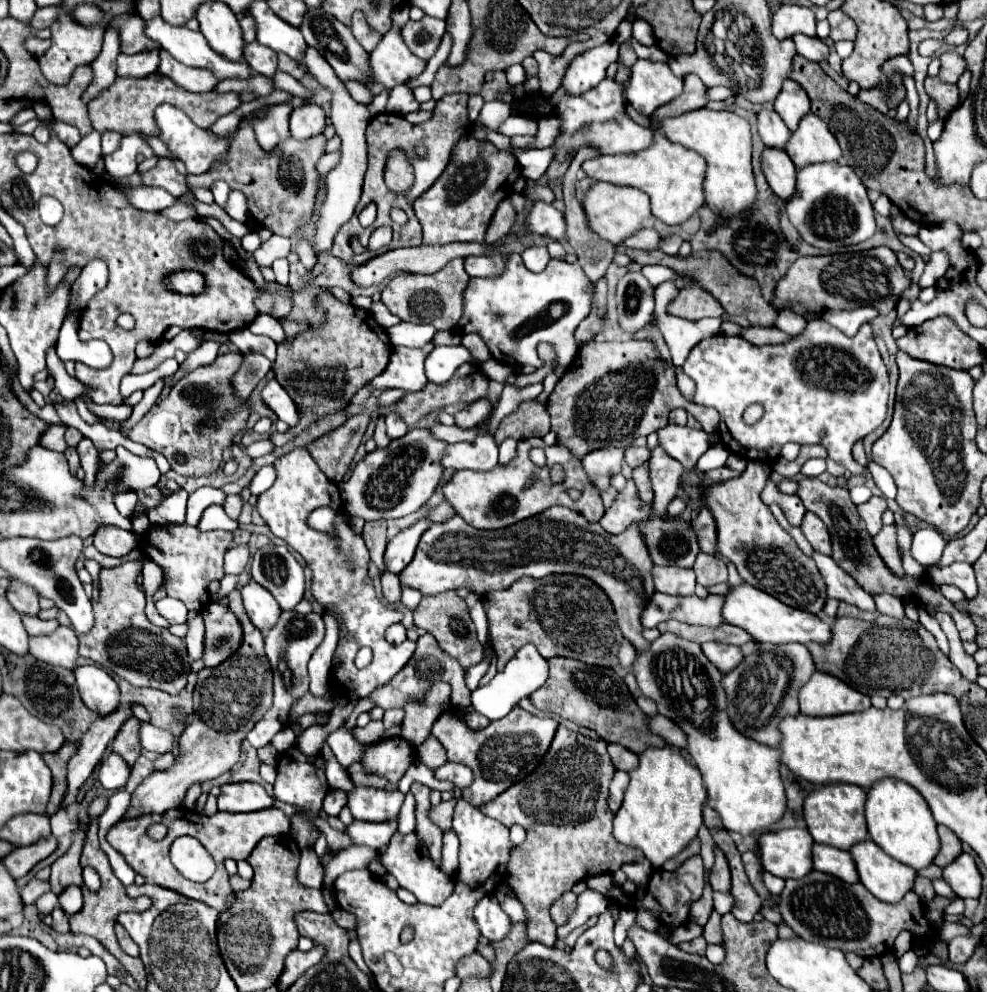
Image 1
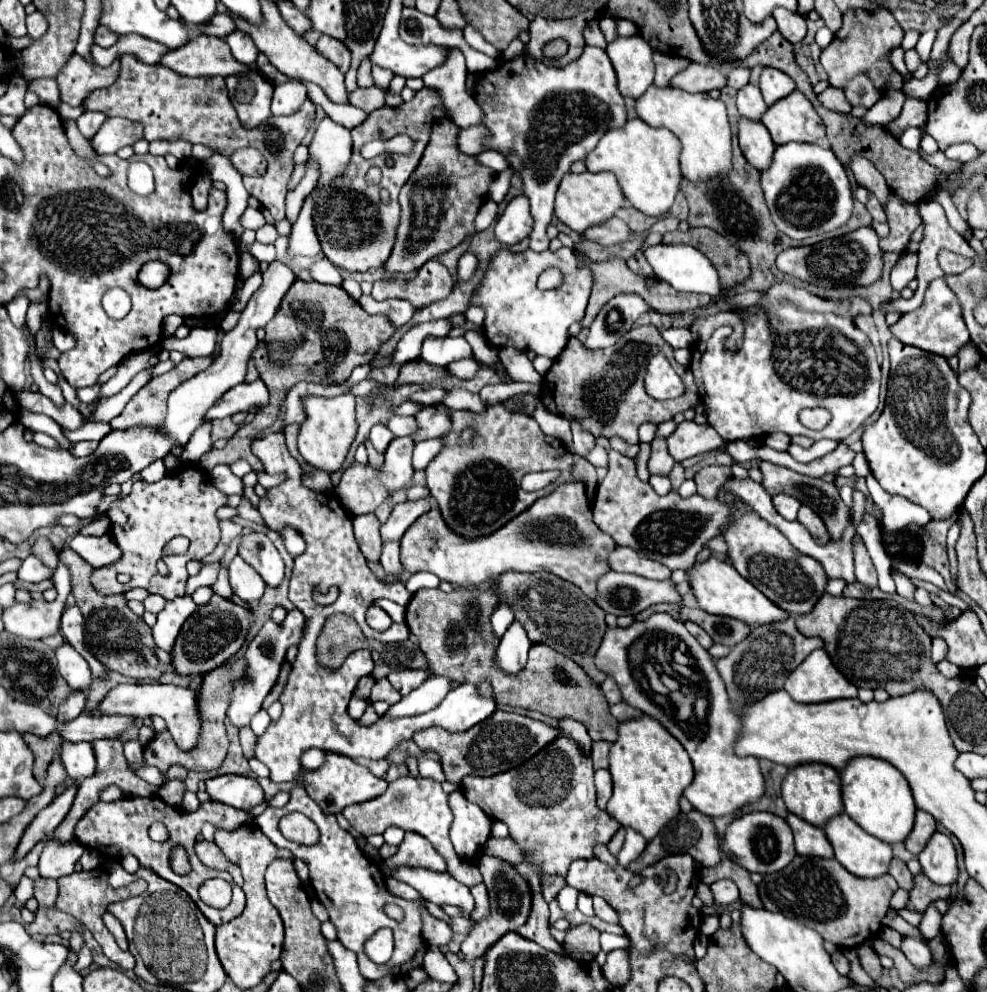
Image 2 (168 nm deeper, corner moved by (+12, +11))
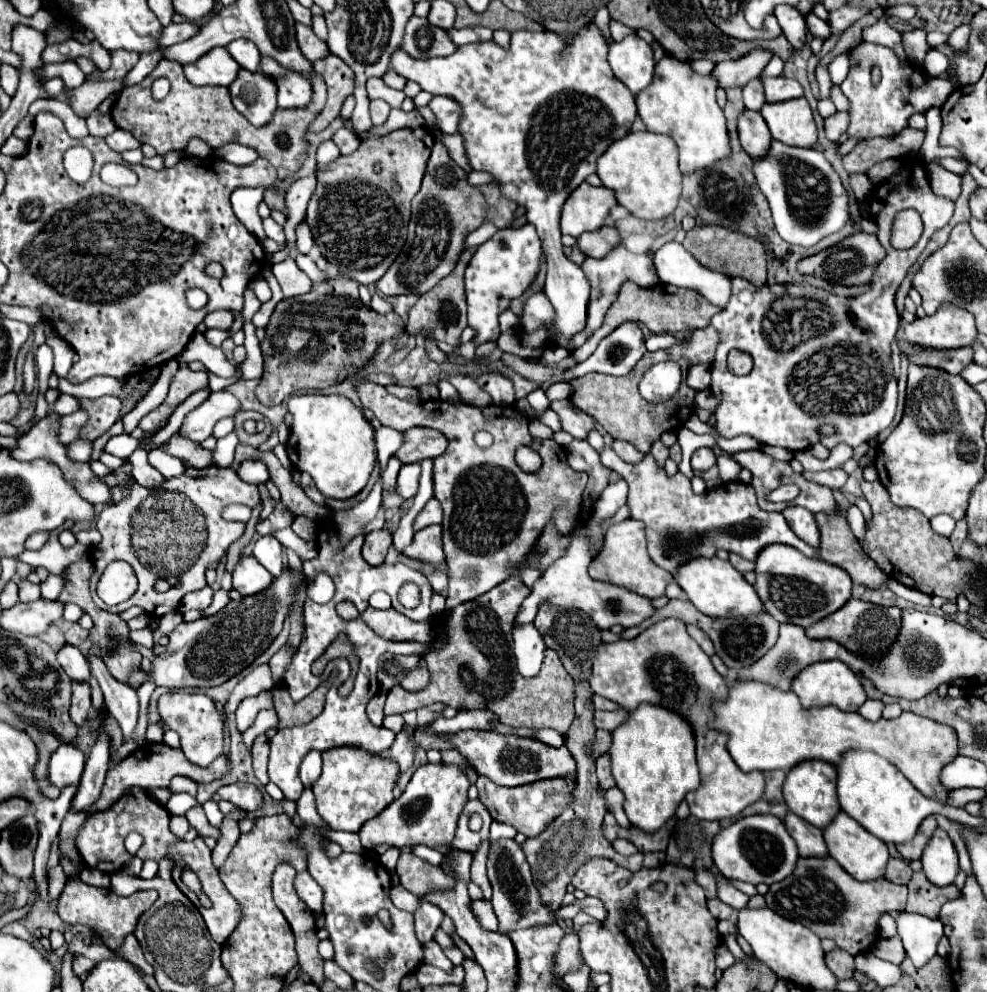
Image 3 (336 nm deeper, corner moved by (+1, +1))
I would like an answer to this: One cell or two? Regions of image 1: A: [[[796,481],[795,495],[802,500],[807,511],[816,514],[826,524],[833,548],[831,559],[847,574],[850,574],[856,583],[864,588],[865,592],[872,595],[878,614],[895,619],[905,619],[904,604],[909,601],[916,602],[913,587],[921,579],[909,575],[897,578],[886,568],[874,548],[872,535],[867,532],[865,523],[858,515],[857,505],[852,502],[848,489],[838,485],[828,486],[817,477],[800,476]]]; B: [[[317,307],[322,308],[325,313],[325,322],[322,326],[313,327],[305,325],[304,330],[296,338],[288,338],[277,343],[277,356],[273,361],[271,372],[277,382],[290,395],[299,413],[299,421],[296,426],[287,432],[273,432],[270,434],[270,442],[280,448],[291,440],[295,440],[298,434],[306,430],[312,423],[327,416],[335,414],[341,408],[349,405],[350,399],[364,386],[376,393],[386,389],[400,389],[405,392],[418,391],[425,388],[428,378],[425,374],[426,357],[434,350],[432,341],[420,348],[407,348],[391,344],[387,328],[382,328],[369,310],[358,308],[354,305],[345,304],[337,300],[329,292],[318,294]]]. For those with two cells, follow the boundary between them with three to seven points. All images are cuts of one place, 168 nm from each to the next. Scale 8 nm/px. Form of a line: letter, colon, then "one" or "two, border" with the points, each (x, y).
A: two, border (872, 595), (881, 592), (890, 593), (896, 595), (904, 603)
B: two, border (393, 347), (385, 368), (366, 386)

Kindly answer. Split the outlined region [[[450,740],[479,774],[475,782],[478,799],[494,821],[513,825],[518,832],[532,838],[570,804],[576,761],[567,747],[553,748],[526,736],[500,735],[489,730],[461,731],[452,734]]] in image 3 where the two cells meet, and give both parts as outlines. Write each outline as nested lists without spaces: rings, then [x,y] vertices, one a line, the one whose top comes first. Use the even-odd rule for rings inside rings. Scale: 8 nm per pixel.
[[[461,731],[450,736],[454,748],[462,753],[463,758],[469,761],[470,766],[474,767],[479,775],[488,777],[495,785],[503,787],[518,787],[529,783],[536,783],[553,778],[576,778],[576,761],[567,747],[553,748],[537,742],[536,739],[526,736],[503,735],[486,731]]]
[[[479,775],[475,786],[478,789],[478,799],[485,804],[494,821],[513,825],[518,832],[527,838],[532,838],[542,833],[546,824],[562,812],[566,804],[570,804],[570,791],[573,790],[574,778],[546,779],[511,788],[495,785],[488,777]]]

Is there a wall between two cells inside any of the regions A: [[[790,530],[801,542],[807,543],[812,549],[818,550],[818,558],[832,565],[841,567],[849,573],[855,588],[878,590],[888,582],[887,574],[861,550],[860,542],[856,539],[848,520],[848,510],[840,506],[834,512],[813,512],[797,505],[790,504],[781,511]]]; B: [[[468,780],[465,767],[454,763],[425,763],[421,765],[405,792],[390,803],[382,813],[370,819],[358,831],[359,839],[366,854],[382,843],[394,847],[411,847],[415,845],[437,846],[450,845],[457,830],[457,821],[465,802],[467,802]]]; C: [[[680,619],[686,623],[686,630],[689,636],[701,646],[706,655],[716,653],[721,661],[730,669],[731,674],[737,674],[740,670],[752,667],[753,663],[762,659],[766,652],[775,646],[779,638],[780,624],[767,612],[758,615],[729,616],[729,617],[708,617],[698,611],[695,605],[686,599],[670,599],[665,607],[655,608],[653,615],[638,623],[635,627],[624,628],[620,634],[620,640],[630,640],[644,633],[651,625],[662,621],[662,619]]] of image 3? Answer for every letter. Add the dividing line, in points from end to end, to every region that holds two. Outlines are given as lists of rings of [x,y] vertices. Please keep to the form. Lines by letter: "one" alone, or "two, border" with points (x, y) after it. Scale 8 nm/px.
A: two, border (815, 514), (814, 517), (819, 529), (818, 549)
B: one
C: two, border (686, 624), (690, 623), (697, 626), (712, 642), (715, 652)

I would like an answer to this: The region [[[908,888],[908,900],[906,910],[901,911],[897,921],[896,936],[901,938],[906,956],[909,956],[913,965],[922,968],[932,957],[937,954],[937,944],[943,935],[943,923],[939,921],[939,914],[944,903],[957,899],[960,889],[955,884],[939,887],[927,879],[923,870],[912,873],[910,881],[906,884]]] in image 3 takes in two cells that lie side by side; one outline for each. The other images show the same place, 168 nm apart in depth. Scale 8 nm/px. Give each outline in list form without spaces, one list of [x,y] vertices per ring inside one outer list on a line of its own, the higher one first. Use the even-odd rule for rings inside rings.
[[[923,870],[912,873],[908,888],[906,911],[917,912],[929,919],[937,919],[944,903],[957,899],[960,889],[955,884],[939,887],[927,879]]]
[[[901,911],[897,917],[896,936],[901,938],[906,956],[913,965],[922,968],[937,954],[937,944],[943,935],[943,923],[917,912]]]

